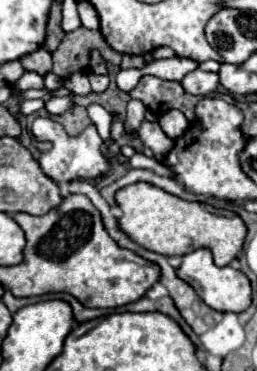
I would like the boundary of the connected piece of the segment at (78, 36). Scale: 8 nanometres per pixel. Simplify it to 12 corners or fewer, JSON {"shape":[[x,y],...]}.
{"shape":[[100,32],[66,34],[52,52],[52,72],[66,80],[88,68],[92,50],[120,66],[112,50]]}

